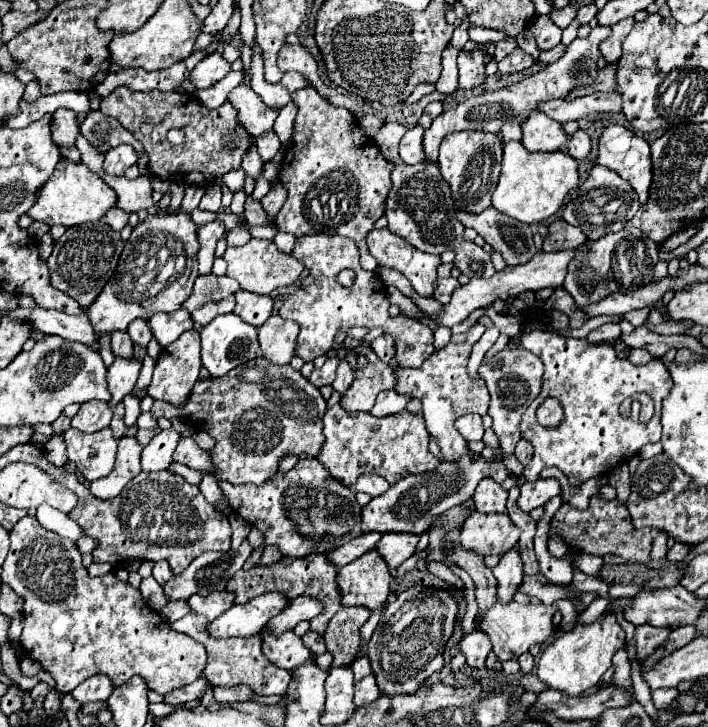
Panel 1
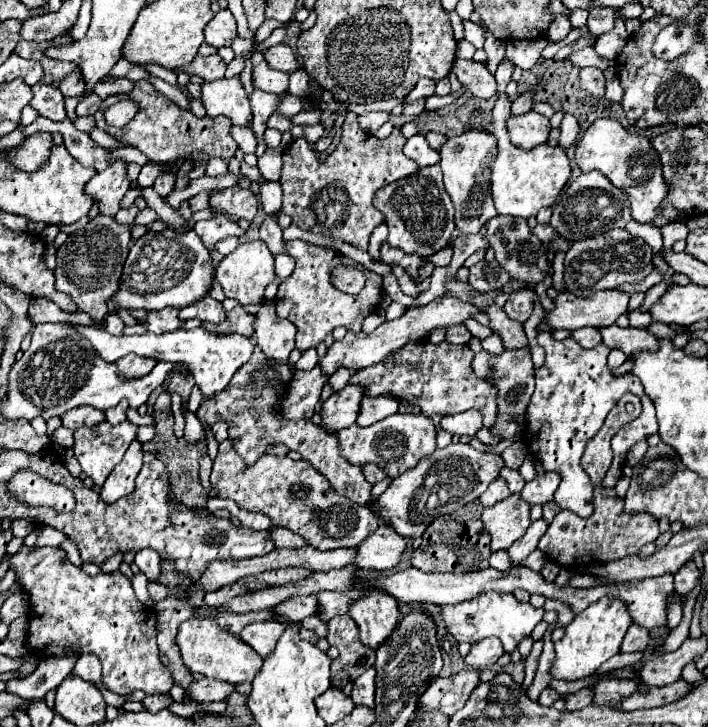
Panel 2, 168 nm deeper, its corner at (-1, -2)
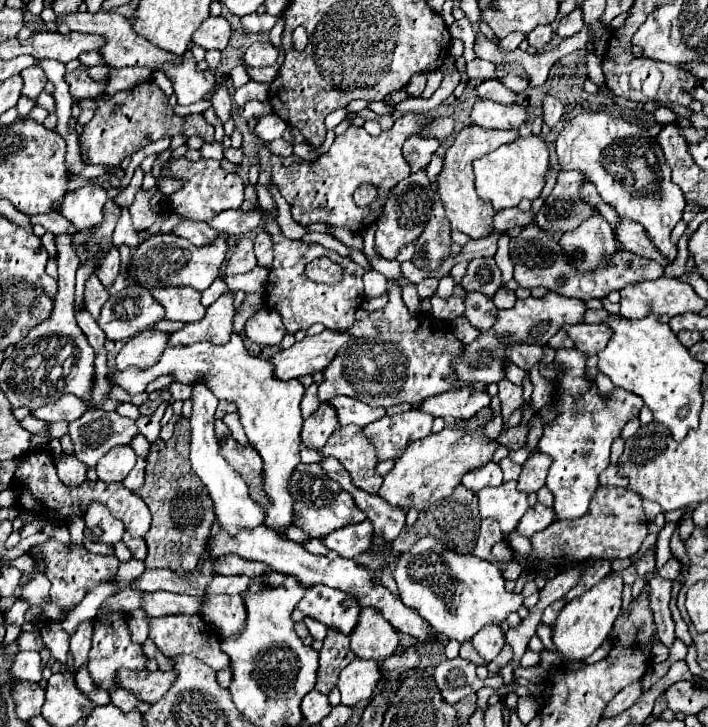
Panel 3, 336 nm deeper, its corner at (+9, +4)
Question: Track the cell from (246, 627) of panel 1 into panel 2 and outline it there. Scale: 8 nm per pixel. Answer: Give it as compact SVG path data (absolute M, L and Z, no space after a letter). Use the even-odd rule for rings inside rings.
M308 595L308 597L296 597L296 599L288 599L288 603L280 603L280 607L276 607L276 611L282 617L288 617L292 621L302 621L304 617L312 617L320 613L320 605L316 595Z

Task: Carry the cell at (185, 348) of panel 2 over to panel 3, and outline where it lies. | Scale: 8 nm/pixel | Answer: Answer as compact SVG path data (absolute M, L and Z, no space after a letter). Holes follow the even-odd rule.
M196 381L192 385L192 441L190 441L190 461L196 475L202 479L202 483L208 487L208 493L214 501L216 517L220 519L220 525L230 533L236 535L242 527L256 527L262 523L262 509L248 497L248 487L242 481L242 477L228 465L228 461L220 455L218 439L214 435L214 411L216 411L218 399L208 389L204 381Z

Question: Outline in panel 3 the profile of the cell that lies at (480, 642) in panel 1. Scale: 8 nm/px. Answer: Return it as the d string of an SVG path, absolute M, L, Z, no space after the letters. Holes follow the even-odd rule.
M488 625L484 627L482 631L478 631L474 637L472 637L472 645L474 649L486 659L486 661L492 661L500 649L504 647L506 639L502 635L502 629L498 625Z

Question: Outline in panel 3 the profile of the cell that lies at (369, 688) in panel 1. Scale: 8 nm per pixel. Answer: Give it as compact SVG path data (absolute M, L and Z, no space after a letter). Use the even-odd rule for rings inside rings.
M354 659L340 673L338 689L342 693L342 703L358 705L362 701L368 701L378 681L380 681L380 669L376 661Z

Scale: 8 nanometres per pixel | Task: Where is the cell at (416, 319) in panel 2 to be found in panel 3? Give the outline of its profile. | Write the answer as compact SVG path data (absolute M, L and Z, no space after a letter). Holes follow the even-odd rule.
M324 329L318 335L304 337L304 341L294 343L290 349L276 353L270 361L274 363L274 375L286 379L298 379L302 375L312 375L324 371L336 353L352 339L354 335L346 331Z

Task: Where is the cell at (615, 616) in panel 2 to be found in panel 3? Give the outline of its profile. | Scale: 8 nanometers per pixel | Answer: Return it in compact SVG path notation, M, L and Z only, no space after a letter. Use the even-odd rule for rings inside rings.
M604 577L582 597L576 597L564 605L564 609L560 611L560 615L552 627L552 643L564 659L568 659L568 661L586 659L612 633L614 621L616 621L616 617L620 613L620 605L622 605L622 587L624 587L622 577Z

